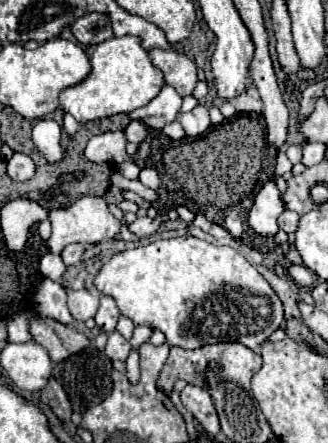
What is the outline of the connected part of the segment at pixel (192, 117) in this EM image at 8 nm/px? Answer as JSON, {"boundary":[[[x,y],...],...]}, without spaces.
{"boundary":[[[198,104],[194,110],[180,114],[180,124],[186,130],[186,136],[196,138],[200,134],[204,134],[210,128],[210,116],[208,116],[208,108]]]}

